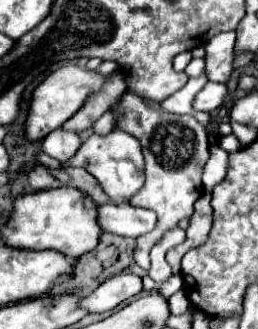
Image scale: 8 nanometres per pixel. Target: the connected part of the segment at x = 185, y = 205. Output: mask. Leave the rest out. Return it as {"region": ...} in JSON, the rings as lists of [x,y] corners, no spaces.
{"region":[[[124,92],[120,100],[110,108],[116,122],[116,130],[124,130],[136,136],[142,144],[142,152],[146,156],[146,184],[130,200],[130,204],[154,210],[158,214],[158,228],[148,236],[136,238],[134,260],[148,270],[150,248],[164,236],[164,232],[178,228],[182,218],[190,218],[194,212],[194,202],[202,194],[202,170],[210,156],[208,152],[208,132],[194,116],[180,116],[162,110],[162,106],[154,100],[146,100],[134,92]]]}

